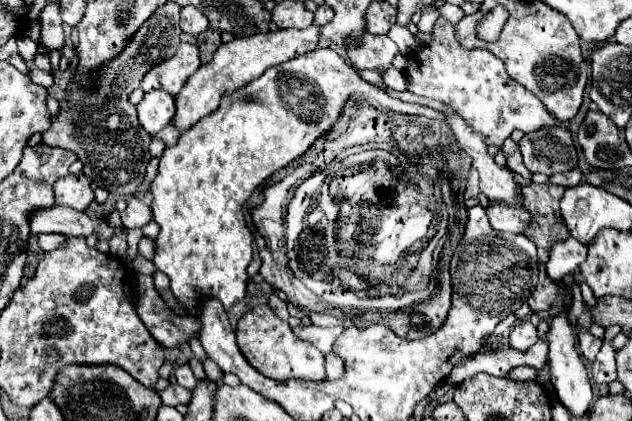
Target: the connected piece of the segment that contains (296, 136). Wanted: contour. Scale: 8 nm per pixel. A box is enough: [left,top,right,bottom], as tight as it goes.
[151,48,521,314]

